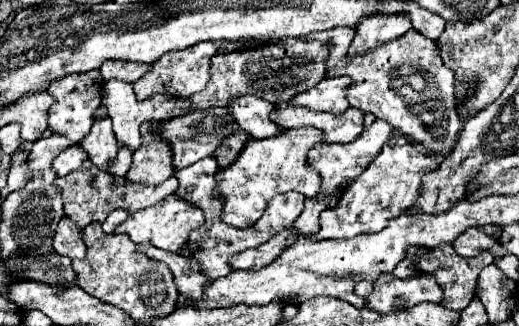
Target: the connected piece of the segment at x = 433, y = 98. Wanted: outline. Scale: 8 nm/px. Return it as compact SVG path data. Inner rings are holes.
M339 27L323 33L309 33L299 39L317 39L327 45L327 75L347 75L353 81L347 87L347 101L351 107L357 107L363 113L371 111L377 119L391 123L397 131L423 145L427 151L447 157L457 143L461 123L455 105L453 71L443 65L437 43L415 33L415 29L409 29L403 37L387 41L387 45L371 49L371 53L347 57L347 37L349 29Z

